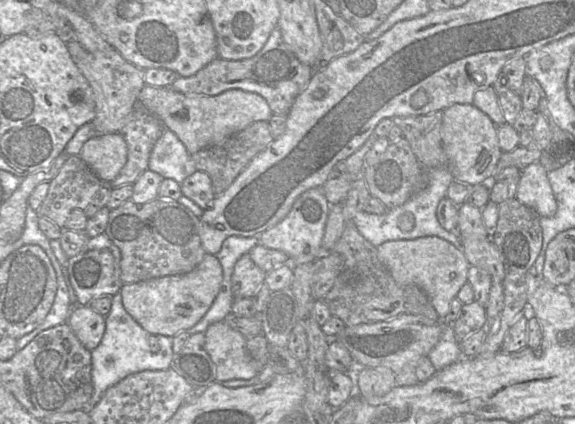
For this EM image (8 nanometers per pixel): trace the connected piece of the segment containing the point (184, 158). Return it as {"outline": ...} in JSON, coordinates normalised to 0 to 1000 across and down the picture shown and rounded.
{"outline":[[[292,304],[271,333],[257,399],[311,434],[344,403],[322,342]]]}

